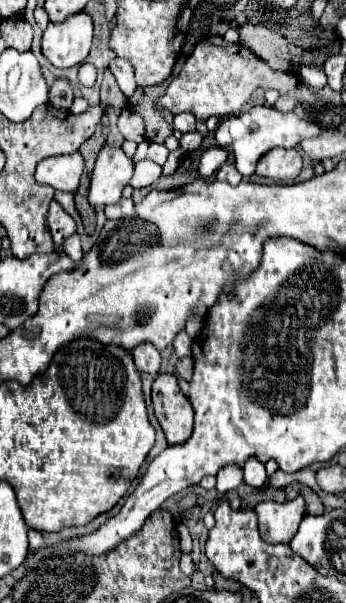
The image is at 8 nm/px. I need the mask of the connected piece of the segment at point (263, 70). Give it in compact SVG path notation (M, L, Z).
M207 36L195 44L181 72L171 80L167 92L157 98L155 106L167 108L171 114L191 112L197 120L207 120L211 116L227 118L243 112L255 88L273 88L279 90L279 94L289 94L297 86L299 82L291 72L273 70L245 46L227 44L221 36Z

